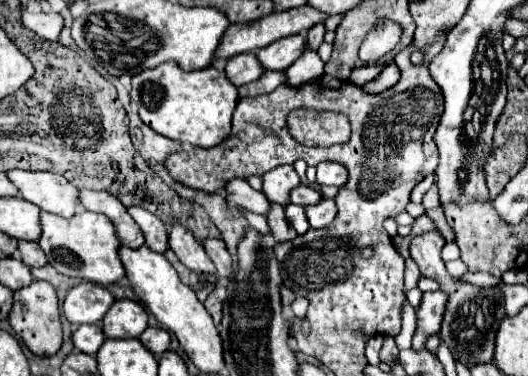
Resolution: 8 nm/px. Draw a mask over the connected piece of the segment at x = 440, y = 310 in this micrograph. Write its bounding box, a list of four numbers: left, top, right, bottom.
[413,292,445,348]

